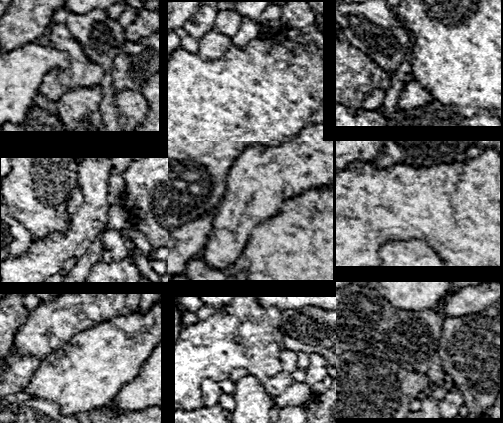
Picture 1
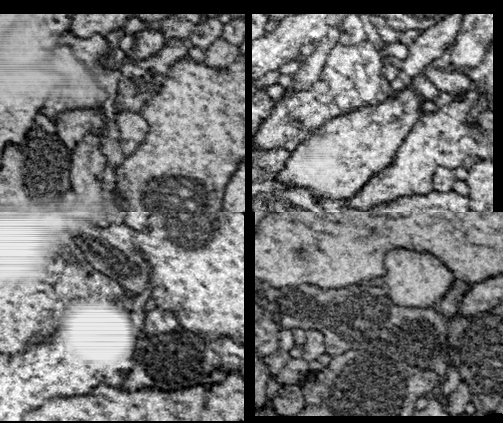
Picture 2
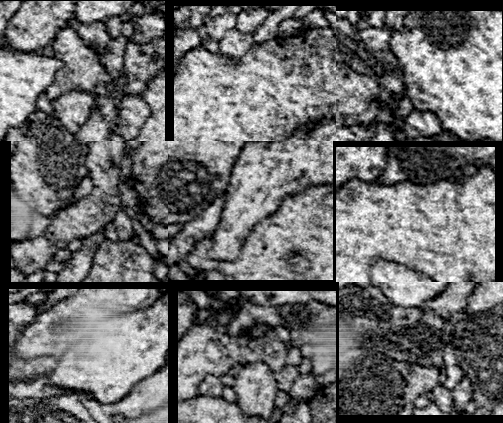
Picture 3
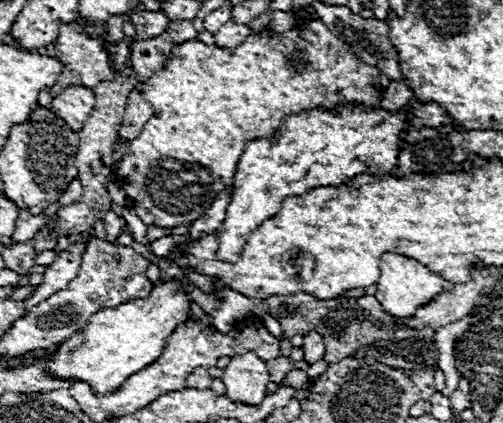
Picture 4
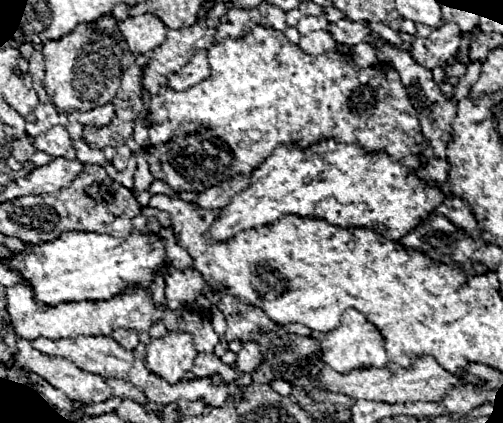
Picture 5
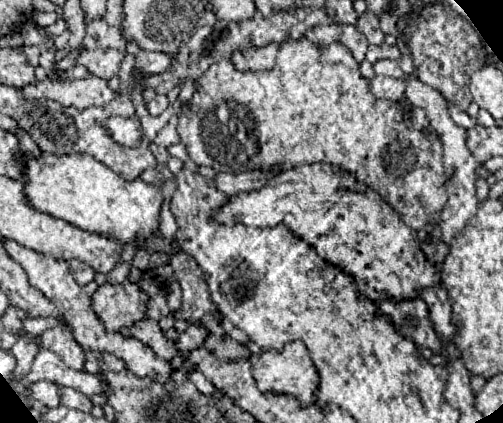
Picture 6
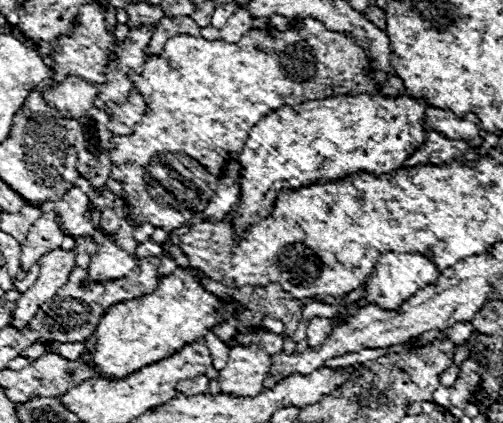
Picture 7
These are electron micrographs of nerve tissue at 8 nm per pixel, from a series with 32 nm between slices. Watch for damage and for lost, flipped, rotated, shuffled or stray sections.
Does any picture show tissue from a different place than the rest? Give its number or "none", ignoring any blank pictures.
none

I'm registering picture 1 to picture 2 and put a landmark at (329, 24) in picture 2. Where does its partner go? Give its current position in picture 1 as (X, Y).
(89, 239)

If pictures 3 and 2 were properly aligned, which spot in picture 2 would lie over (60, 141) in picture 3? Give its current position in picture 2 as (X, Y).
(43, 155)

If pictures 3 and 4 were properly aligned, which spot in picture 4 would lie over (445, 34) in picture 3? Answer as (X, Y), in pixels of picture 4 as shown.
(447, 23)

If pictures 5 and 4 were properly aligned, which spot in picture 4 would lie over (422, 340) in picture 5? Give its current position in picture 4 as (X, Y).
(462, 248)

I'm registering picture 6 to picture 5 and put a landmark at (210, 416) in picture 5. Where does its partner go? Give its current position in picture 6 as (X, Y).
(126, 378)

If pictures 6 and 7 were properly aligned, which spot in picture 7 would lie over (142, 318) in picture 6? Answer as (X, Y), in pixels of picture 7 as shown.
(270, 363)

